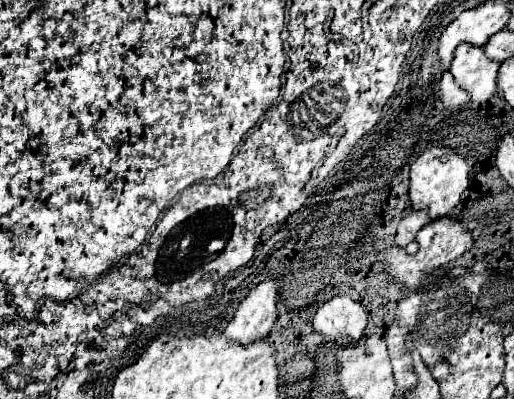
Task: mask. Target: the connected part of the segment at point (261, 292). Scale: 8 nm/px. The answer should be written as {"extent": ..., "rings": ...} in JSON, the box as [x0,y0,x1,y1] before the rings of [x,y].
{"extent":[225,275,277,345],"rings":[[[269,275],[263,283],[253,287],[249,295],[239,303],[235,317],[229,321],[225,335],[241,341],[243,345],[255,341],[255,337],[267,337],[277,321],[277,275]]]}

